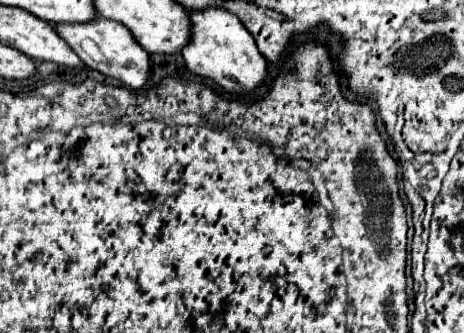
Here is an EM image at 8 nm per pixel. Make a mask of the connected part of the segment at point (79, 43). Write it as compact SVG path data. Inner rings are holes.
M99 17L91 23L57 25L57 33L69 43L69 47L81 57L87 67L97 69L107 77L113 77L131 89L143 89L153 75L151 55L143 51L143 47L131 37L131 31L125 29L119 21Z

